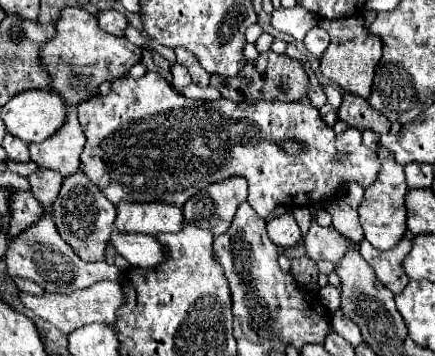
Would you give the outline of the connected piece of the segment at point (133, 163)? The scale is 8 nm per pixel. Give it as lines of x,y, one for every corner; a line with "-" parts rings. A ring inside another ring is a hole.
148,71
146,75
138,77
138,79
118,79
114,85
112,85
112,91
106,95
106,97
94,97
86,103
82,103
78,107
78,119
80,119
80,125
82,125
82,131
86,135
86,145
84,145
84,151
82,151
82,173
100,189
104,191
104,195
114,203
118,205
120,201
128,201
128,203
170,203
170,205
176,205
176,207
182,207
192,195
196,195
200,189
208,187
210,183
220,183
220,181
226,181
226,179
232,179
232,177
244,177
248,181
248,203
250,207
262,217
266,219
276,205
316,205
320,201
326,201
334,195
338,195
338,191
342,189
342,183
348,183
348,181
358,181
362,187
368,187
374,179
376,179
376,173
378,173
378,157
372,149
364,147
362,145
362,139
360,139
360,131
358,129
346,129
342,135
336,135
332,127
328,127
320,115
320,111
310,105
310,103
282,103
282,101
254,101
254,103
234,103
234,101
228,101
228,99
216,99
216,101
196,101
196,99
188,99
184,95
180,95
176,89
172,89
166,79
158,73
158,71
-
278,139
296,139
296,141
302,141
306,145
306,153
300,155
300,157
290,157
286,155
280,147
274,145
274,141
-
336,153
348,153
346,161
342,165
338,163
332,163
332,157

